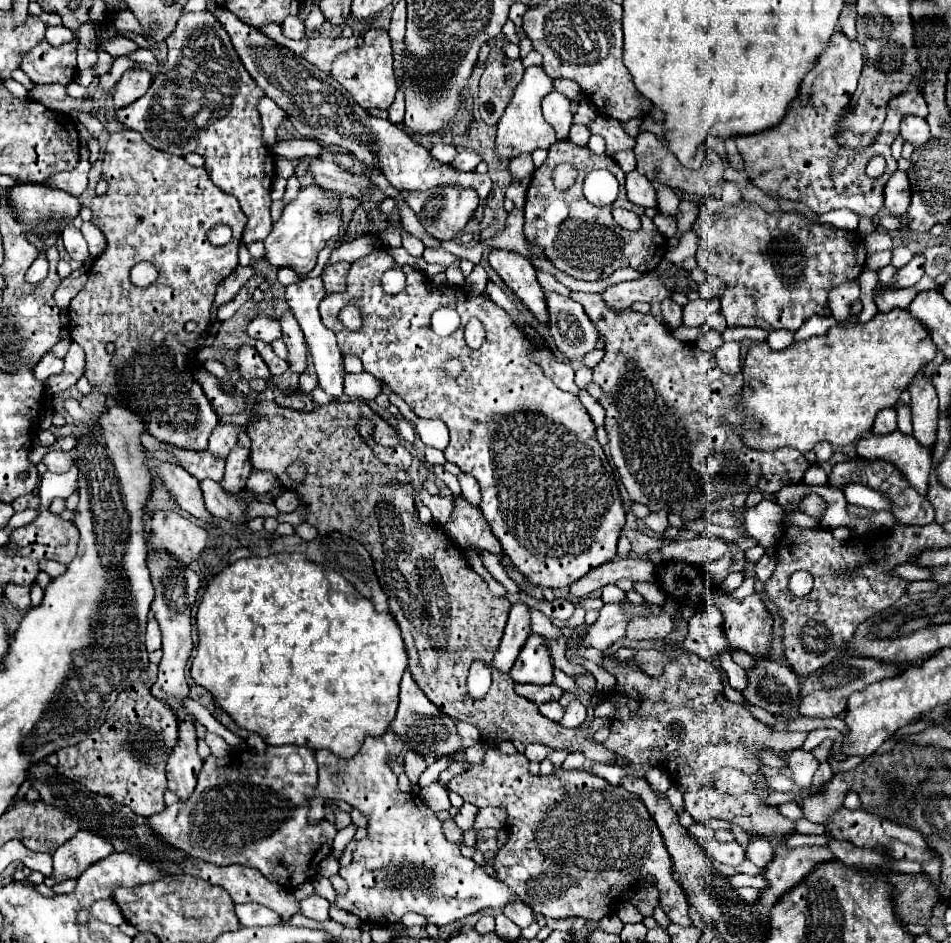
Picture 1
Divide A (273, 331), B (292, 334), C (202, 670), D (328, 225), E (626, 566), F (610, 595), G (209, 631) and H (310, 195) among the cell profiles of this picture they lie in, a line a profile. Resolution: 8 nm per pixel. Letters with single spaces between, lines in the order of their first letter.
A
B
C G
D H
E
F

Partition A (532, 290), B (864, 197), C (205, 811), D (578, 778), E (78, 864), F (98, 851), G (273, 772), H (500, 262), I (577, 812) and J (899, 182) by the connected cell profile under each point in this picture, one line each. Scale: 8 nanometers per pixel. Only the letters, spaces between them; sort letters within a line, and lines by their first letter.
A H
B
C G
D I
E F
J

